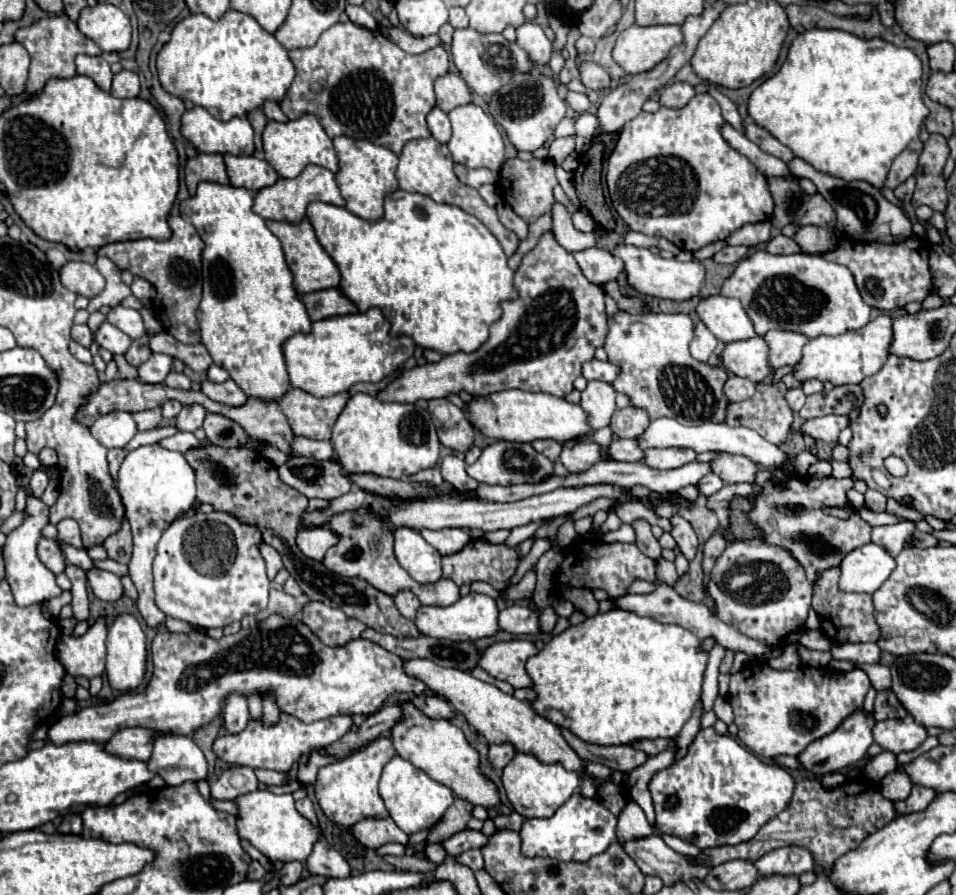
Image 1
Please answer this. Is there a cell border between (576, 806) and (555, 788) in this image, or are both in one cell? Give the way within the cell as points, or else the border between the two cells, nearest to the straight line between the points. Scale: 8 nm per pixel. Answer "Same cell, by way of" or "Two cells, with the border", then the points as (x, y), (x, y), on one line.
Two cells, with the border (529, 819), (550, 818), (562, 804), (565, 804), (572, 797), (572, 794), (578, 791)

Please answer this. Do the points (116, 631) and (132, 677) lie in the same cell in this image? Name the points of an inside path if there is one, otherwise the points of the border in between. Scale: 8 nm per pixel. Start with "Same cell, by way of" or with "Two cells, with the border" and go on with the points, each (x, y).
Same cell, by way of (125, 654)

